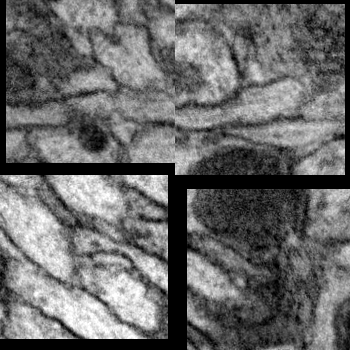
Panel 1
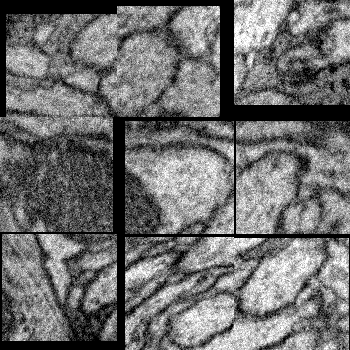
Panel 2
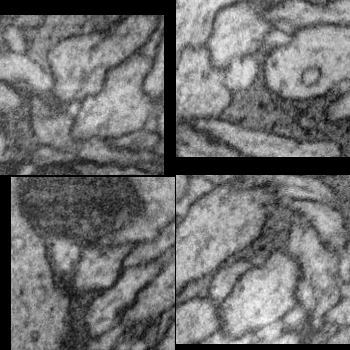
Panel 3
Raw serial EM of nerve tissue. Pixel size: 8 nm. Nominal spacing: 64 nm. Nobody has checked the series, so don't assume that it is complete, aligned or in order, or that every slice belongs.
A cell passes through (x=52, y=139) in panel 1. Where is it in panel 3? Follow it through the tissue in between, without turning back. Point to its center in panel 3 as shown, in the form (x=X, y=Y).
(x=224, y=221)

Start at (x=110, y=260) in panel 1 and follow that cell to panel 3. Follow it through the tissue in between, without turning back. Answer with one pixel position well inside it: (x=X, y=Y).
(x=222, y=286)

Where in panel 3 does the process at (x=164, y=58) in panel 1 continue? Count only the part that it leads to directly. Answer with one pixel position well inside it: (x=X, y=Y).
(x=121, y=107)

